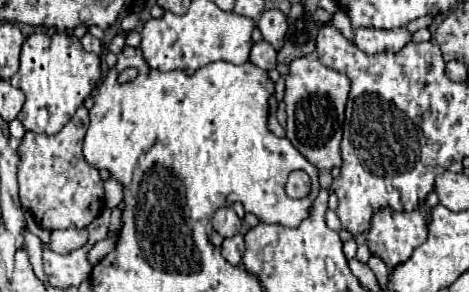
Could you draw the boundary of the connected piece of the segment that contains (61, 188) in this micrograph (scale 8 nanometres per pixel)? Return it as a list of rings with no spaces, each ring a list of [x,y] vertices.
[[[81,106],[75,116],[63,126],[59,134],[47,136],[47,134],[35,134],[27,132],[25,138],[19,144],[19,198],[25,208],[29,208],[37,220],[37,224],[45,230],[61,230],[61,228],[87,228],[103,210],[105,204],[105,192],[103,192],[103,180],[99,176],[99,170],[93,168],[85,158],[83,158],[83,138],[89,126],[89,114],[87,108]]]

